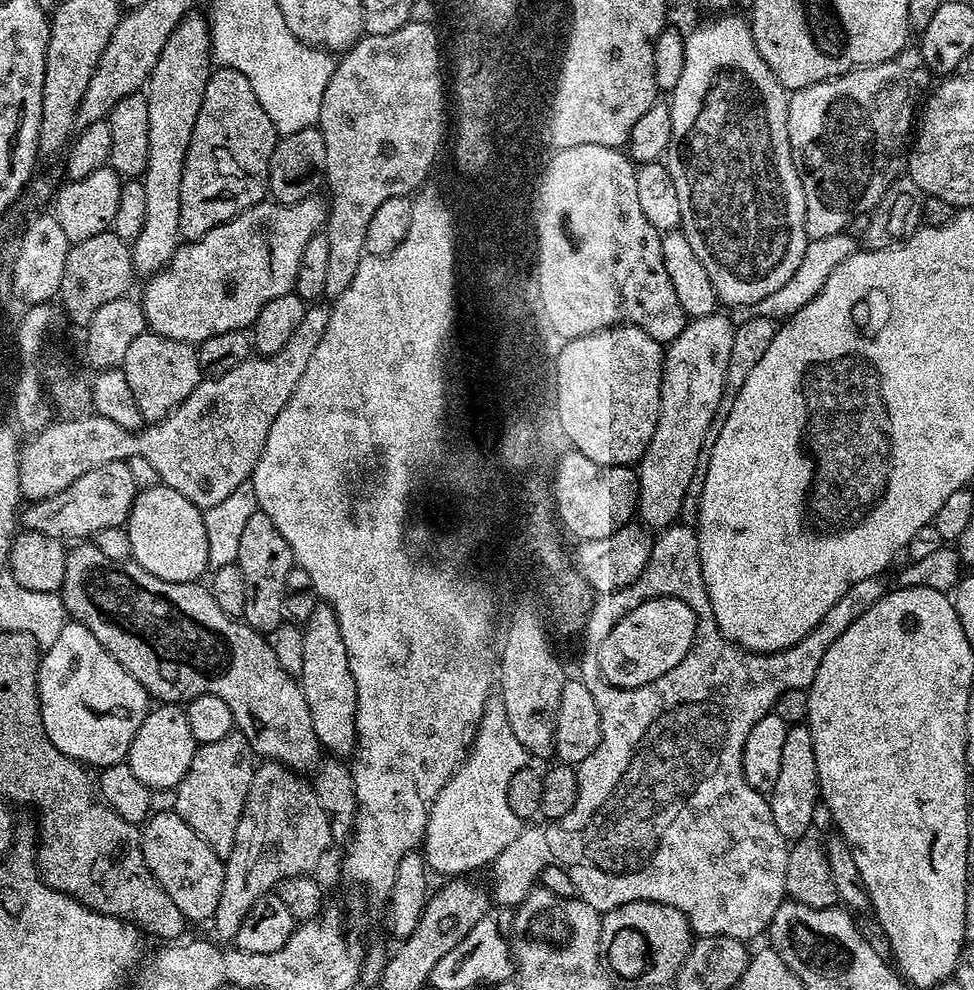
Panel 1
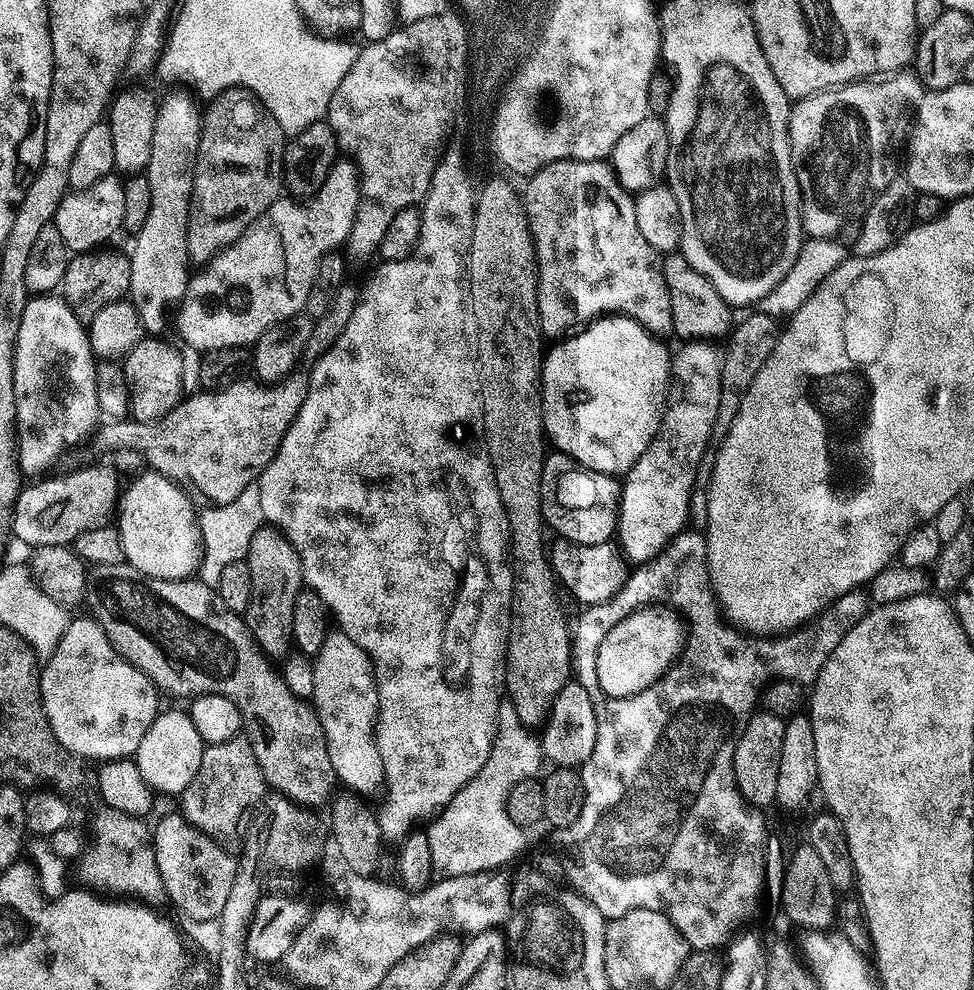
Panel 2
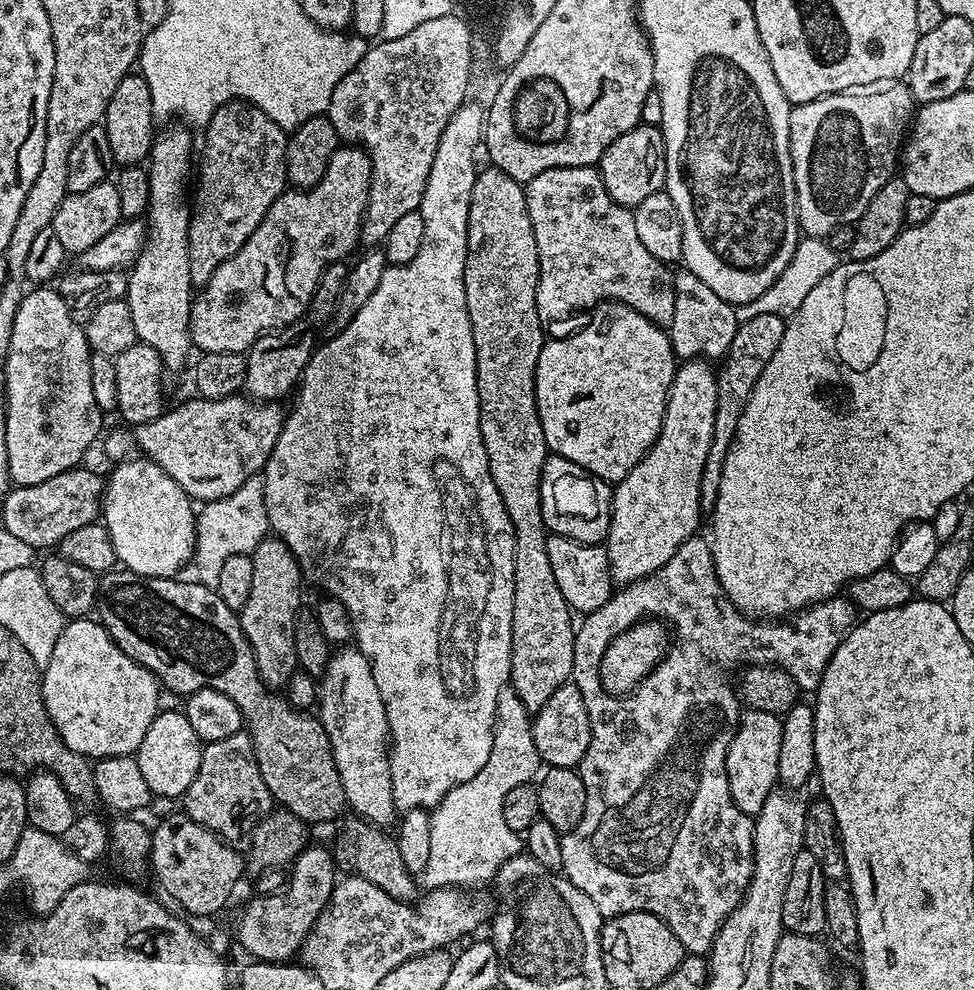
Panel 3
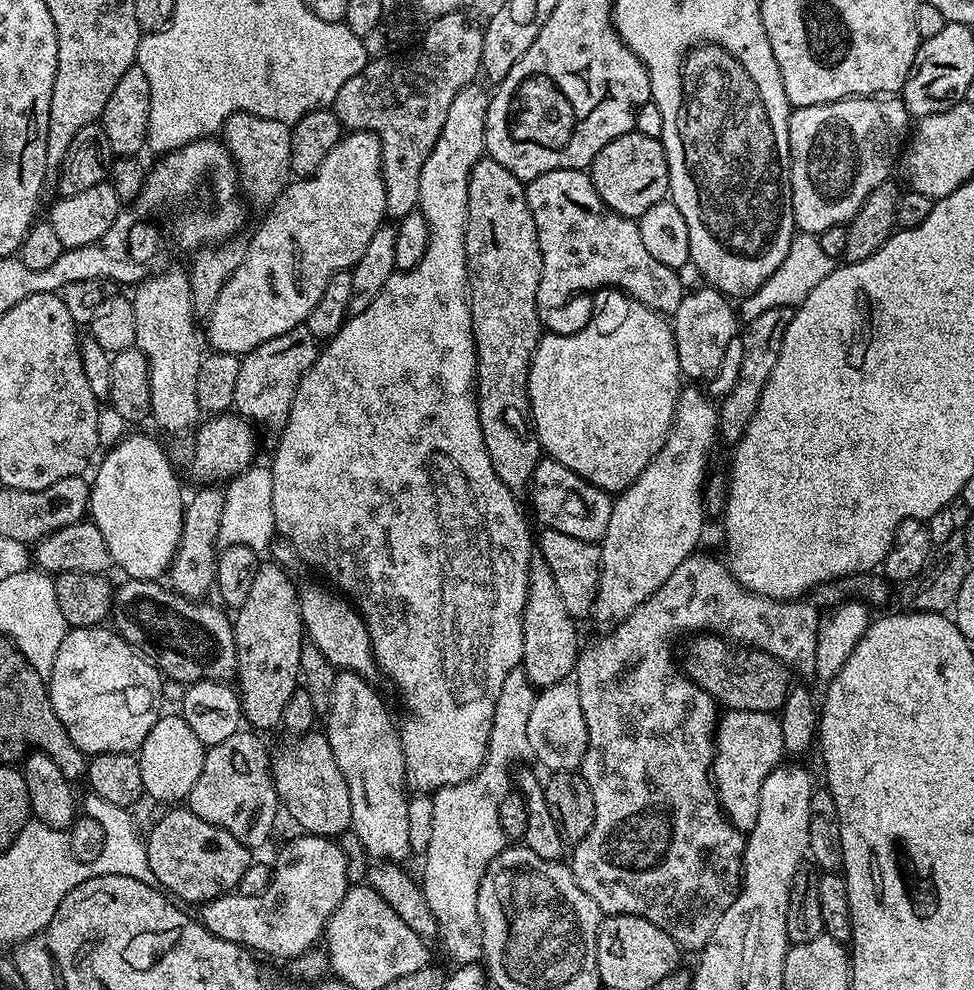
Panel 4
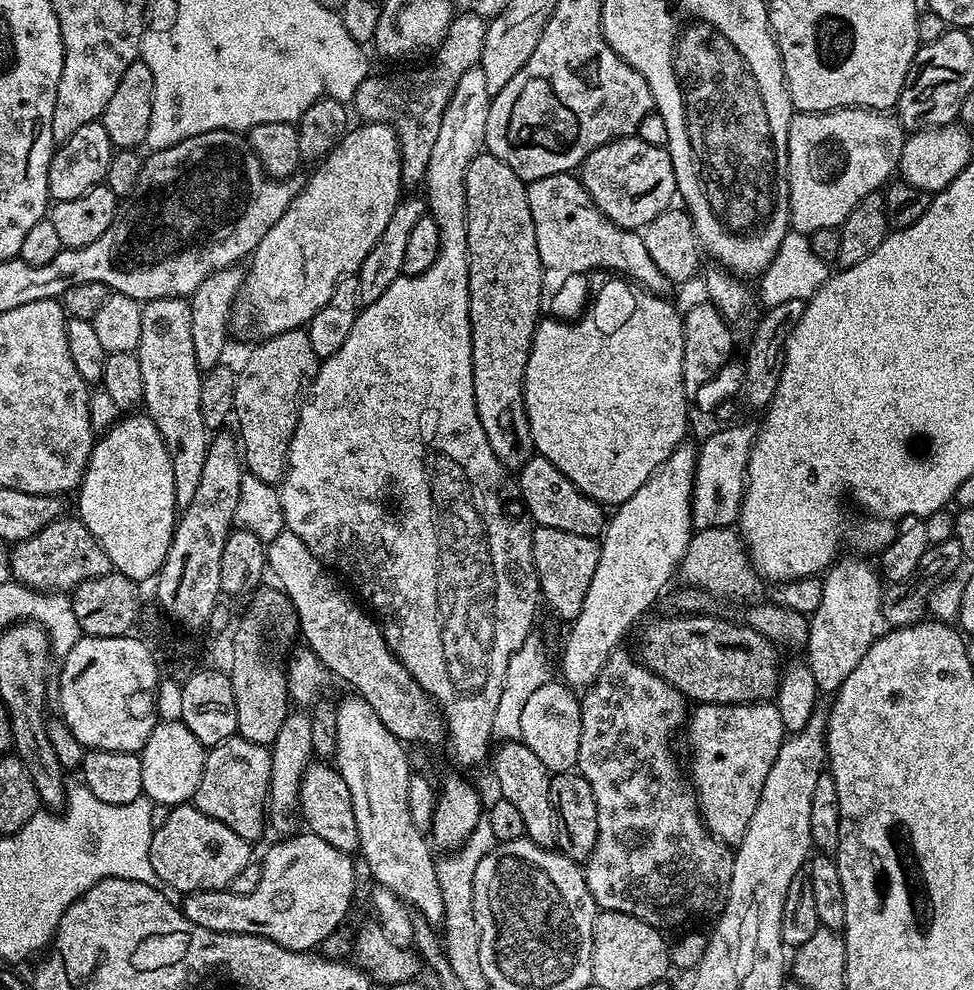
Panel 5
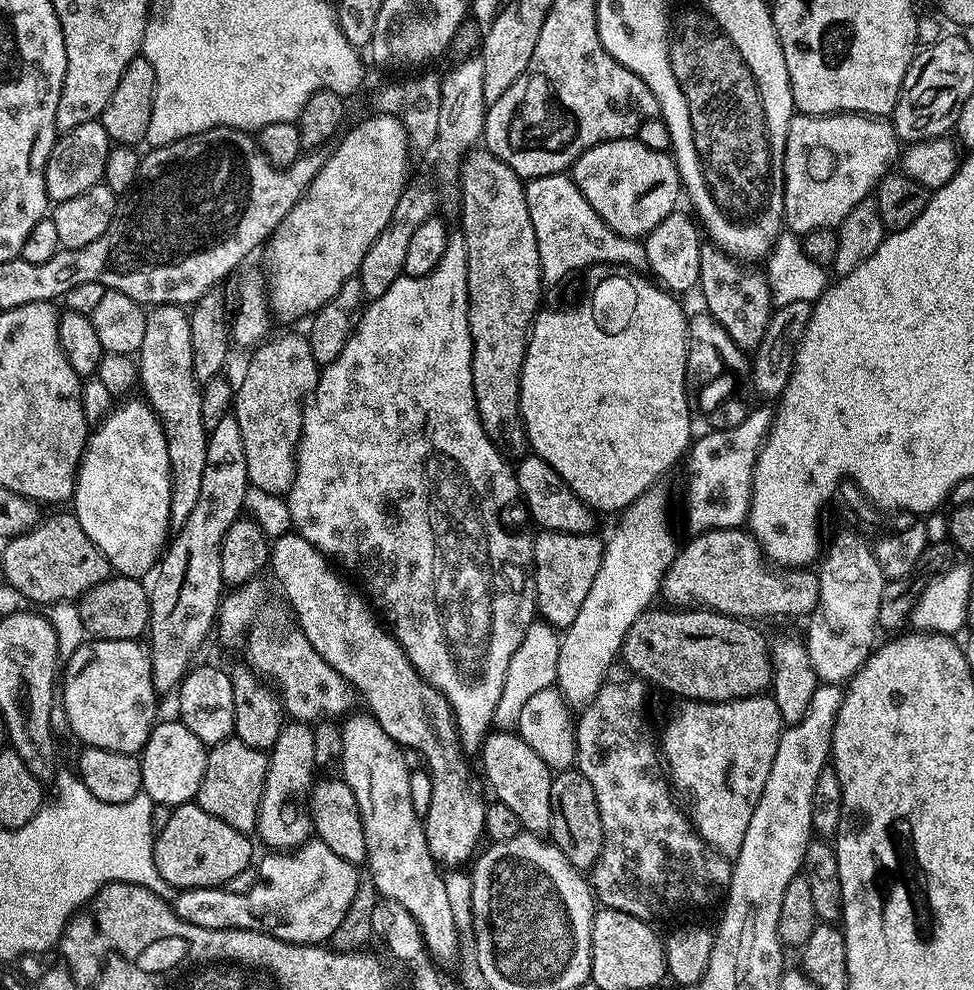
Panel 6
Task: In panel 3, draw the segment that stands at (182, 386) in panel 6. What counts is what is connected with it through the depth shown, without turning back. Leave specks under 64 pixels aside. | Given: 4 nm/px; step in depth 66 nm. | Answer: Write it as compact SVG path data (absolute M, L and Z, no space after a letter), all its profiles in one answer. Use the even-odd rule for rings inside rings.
M187 127L168 128L159 133L152 141L152 155L146 167L150 178L150 202L146 213L146 239L140 249L136 263L131 265L128 277L128 295L130 315L134 318L134 330L139 343L154 346L167 369L180 368L188 360L188 351L193 351L192 334L188 323L192 317L194 285L190 278L192 259L188 249L189 209L184 209L184 187L188 184L188 175L194 172L194 156L192 160L193 133Z

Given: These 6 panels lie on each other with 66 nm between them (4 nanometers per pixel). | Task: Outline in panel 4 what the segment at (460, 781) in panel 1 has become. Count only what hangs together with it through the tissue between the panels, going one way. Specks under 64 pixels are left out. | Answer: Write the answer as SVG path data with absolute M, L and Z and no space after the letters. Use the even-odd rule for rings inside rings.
M518 666L514 670L510 670L510 674L506 674L506 682L502 682L502 691L498 693L498 702L494 702L494 722L490 726L488 753L484 759L484 764L466 782L462 782L461 784L447 784L445 788L437 788L432 796L432 805L434 806L434 830L430 833L430 846L428 847L427 852L423 853L422 856L422 860L424 860L424 881L422 880L422 887L424 889L426 902L430 906L430 910L436 919L438 940L441 940L441 942L444 943L445 950L457 960L455 963L460 966L475 964L482 956L482 934L480 933L480 919L478 918L478 910L476 909L476 903L478 902L478 886L480 885L480 879L484 876L486 866L488 866L492 859L506 846L504 831L502 830L502 826L498 823L498 806L501 804L502 798L506 798L506 794L513 787L514 771L512 772L512 767L514 767L519 760L524 760L526 758L528 760L529 757L532 756L530 741L526 736L526 730L527 718L530 716L531 707L534 706L536 695L537 691L533 688L532 683L526 678L523 667Z

